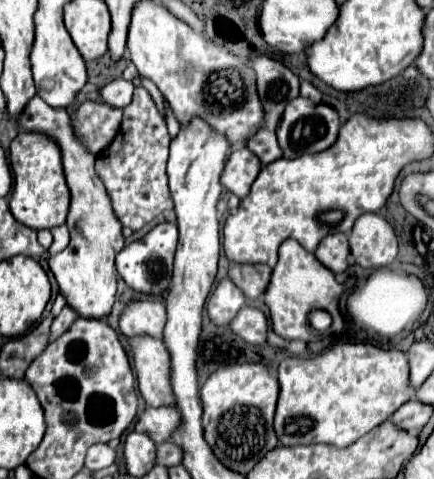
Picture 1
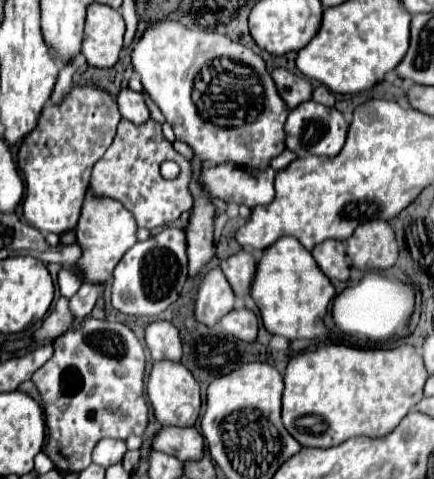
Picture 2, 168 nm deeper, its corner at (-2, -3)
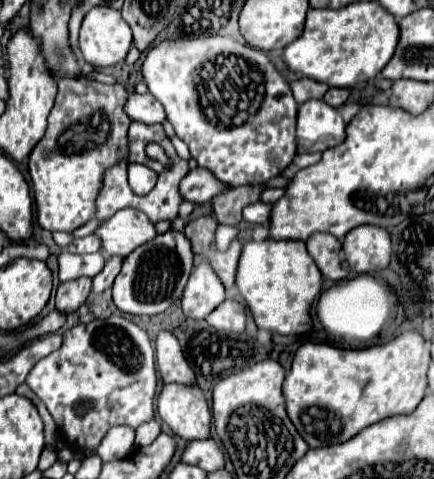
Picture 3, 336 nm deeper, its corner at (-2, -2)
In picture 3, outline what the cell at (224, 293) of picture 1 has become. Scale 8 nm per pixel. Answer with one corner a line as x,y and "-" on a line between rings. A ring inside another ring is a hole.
205,260
193,270
189,282
185,286
181,306
187,318
203,320
213,308
217,308
225,300
225,288
217,274
205,264

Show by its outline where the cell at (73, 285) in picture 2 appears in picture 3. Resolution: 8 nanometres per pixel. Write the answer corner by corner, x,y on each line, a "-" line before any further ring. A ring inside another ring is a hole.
67,250
59,256
59,280
73,280
77,276
97,276
105,264
105,256
97,254
71,254

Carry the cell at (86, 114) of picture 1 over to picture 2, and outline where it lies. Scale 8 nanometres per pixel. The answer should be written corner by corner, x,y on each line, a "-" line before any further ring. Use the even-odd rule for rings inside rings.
73,85
73,93
61,105
45,105
35,129
21,141
17,165
25,177
23,217
39,231
67,233
77,225
83,195
95,161
113,143
121,113
113,97
93,85

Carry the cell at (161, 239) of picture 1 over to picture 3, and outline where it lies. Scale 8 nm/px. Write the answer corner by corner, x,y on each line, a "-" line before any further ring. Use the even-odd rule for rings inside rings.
169,230
155,236
147,244
135,248
123,262
123,268
113,284
113,302
127,314
161,314
181,298
193,268
193,252
189,240
179,230

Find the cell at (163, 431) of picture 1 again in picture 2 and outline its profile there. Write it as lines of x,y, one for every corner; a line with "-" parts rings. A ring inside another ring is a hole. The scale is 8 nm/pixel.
161,427
153,437
153,449
191,461
203,455
203,435
195,427

